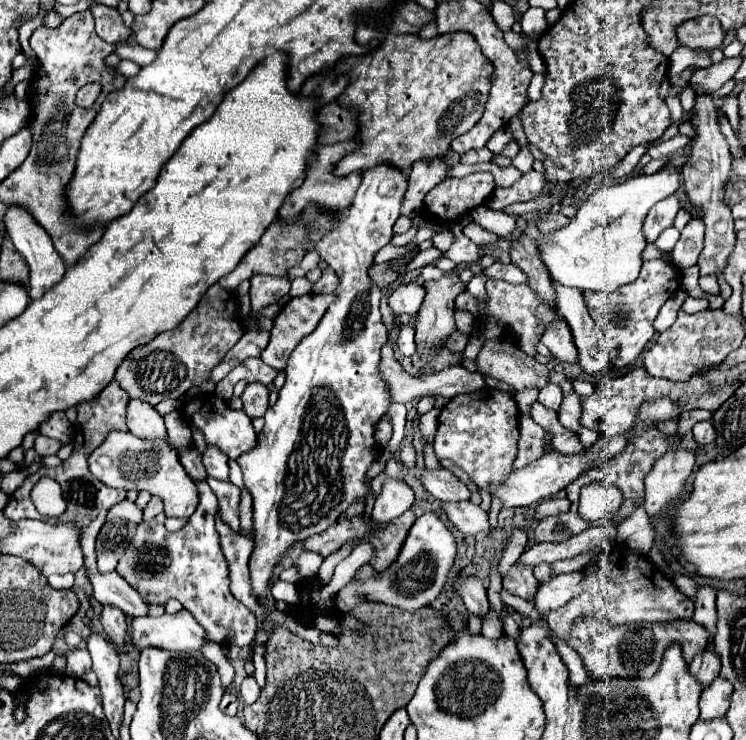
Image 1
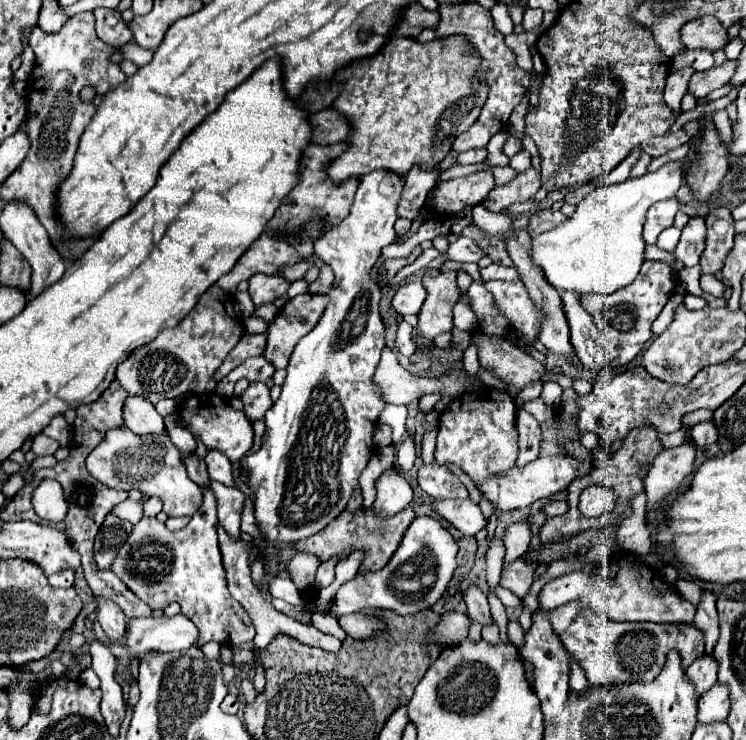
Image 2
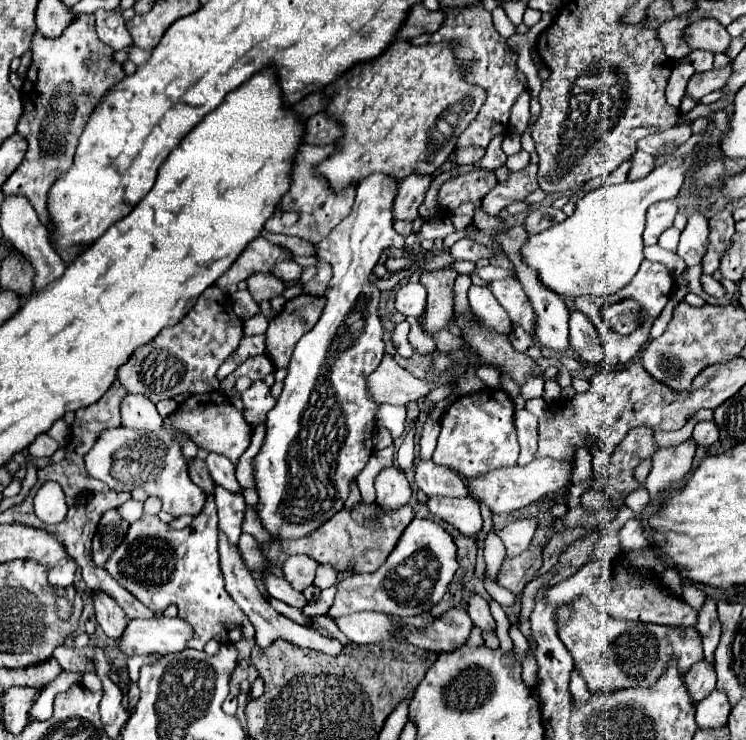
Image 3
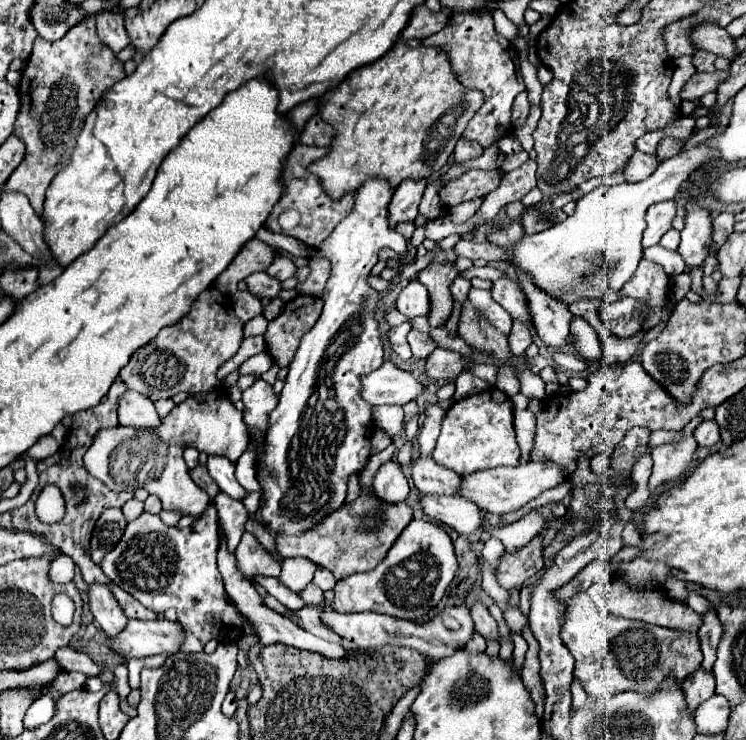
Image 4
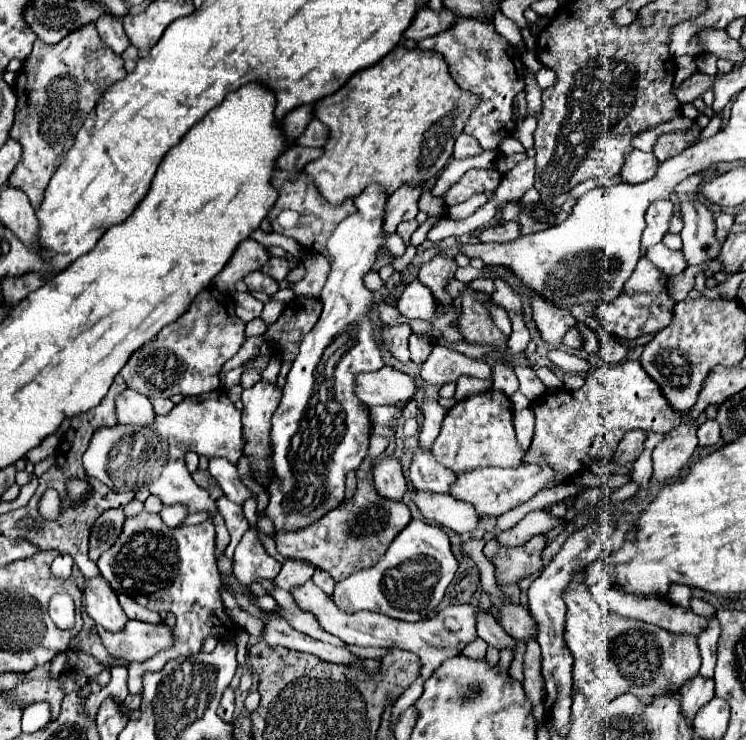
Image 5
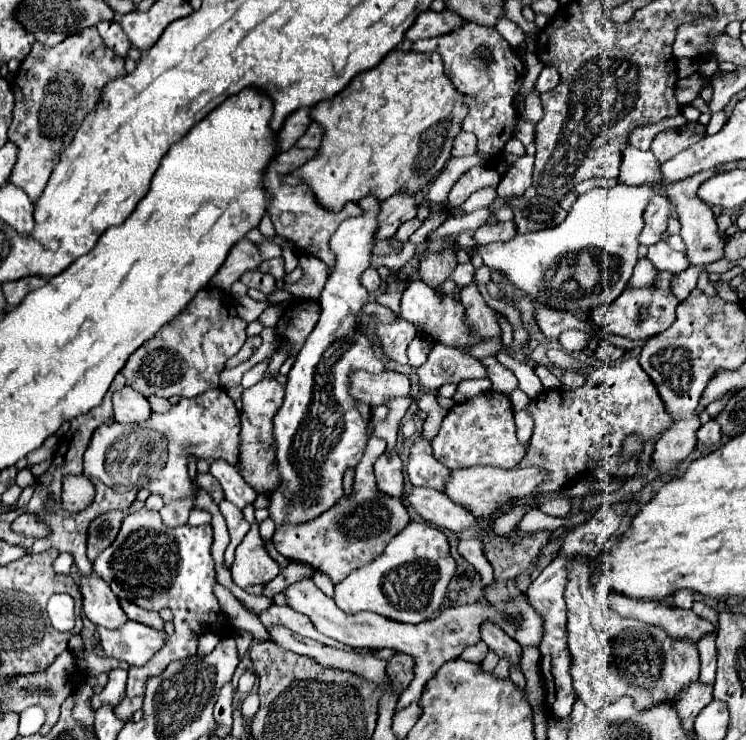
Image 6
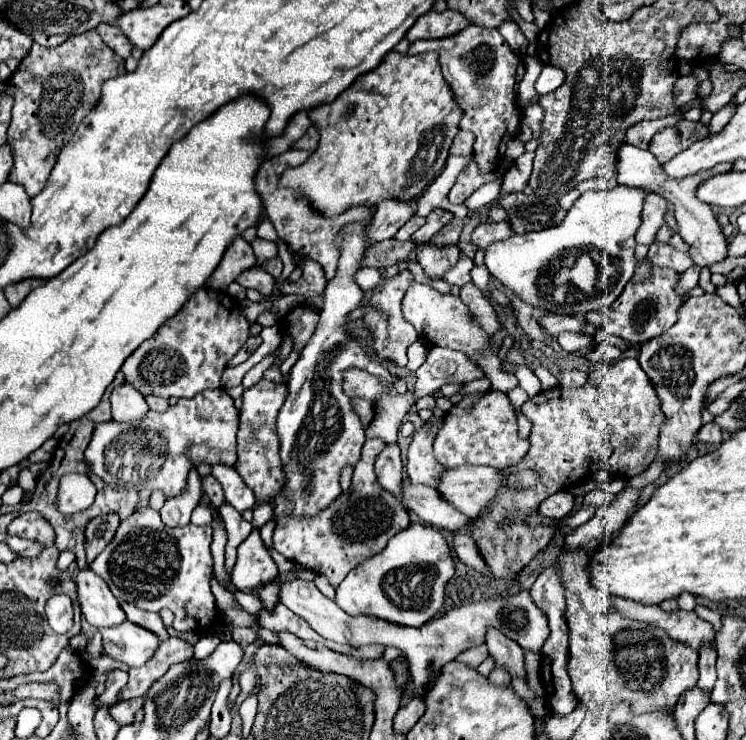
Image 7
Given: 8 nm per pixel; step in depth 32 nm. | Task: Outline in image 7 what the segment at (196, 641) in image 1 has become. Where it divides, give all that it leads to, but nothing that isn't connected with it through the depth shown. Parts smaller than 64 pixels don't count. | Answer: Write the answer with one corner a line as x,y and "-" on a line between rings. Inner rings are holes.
122,622
120,626
112,628
100,628
100,634
104,638
106,656
126,666
146,664
158,648
158,638
132,622

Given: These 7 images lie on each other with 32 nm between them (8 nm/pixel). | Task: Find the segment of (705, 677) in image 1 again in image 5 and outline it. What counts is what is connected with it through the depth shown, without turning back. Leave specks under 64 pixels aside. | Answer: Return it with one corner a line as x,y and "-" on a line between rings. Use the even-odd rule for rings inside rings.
696,676
694,680
686,682
680,688
680,704
682,704
682,714
688,720
688,724
692,724
696,712
708,704
708,700
714,698
714,682
712,680
704,680
702,676

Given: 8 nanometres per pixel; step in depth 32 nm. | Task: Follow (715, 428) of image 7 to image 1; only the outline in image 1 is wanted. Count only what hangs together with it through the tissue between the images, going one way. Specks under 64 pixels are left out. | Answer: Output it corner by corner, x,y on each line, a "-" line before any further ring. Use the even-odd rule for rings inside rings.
698,422
698,424
694,424
692,434
694,434
696,444
700,444
700,446
710,444
710,442
716,440
716,430
714,430
712,422

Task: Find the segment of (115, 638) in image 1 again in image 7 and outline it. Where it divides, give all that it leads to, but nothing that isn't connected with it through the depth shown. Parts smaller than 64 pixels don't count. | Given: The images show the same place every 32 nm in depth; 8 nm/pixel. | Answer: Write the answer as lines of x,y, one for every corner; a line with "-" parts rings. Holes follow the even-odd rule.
84,568
76,574
76,592
82,616
96,628
118,626
126,620
118,600
112,596
108,584
96,576
90,568

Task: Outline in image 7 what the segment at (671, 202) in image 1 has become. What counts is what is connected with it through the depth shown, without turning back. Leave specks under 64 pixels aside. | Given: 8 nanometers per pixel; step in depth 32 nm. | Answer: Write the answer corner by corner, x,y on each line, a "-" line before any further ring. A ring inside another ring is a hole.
648,194
648,200
642,208
642,224
636,232
638,244
652,244
656,240
658,228
664,224
664,214
668,210
668,202
658,194

